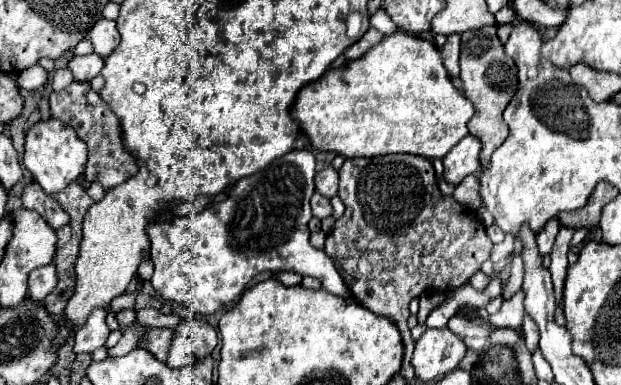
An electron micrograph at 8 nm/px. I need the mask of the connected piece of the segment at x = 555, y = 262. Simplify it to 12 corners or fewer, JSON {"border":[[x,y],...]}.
{"border":[[560,226],[550,252],[556,302],[562,304],[568,244],[574,228]]}

